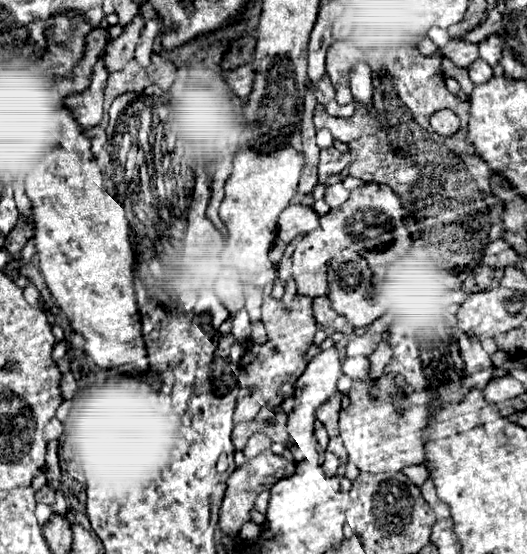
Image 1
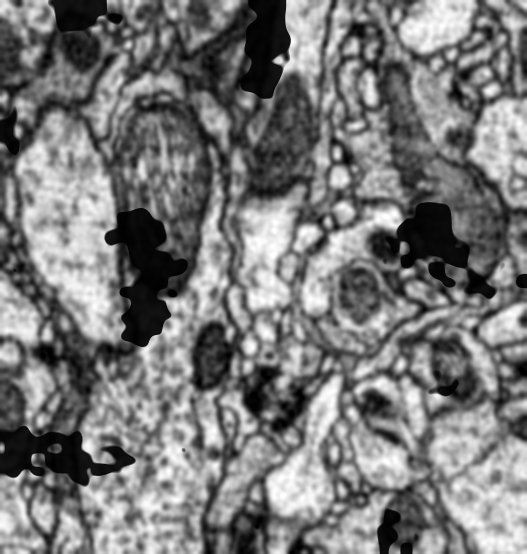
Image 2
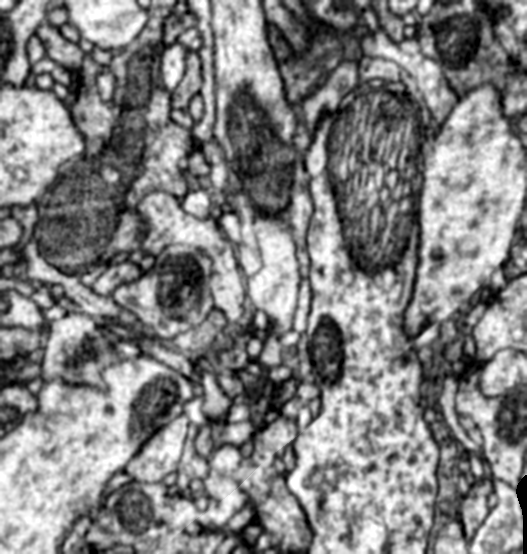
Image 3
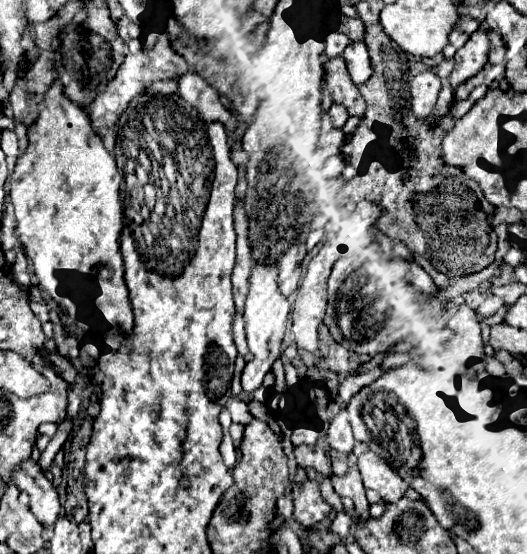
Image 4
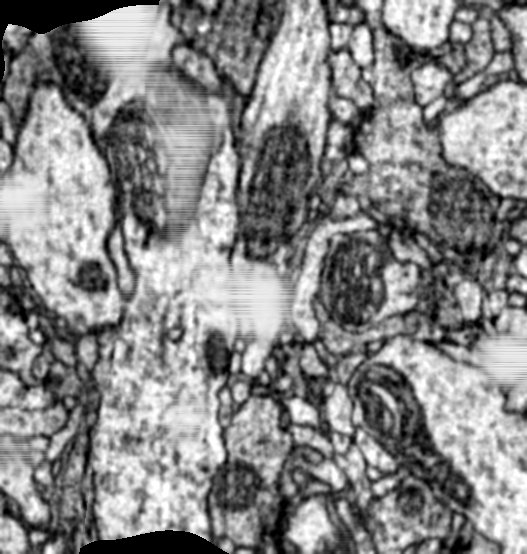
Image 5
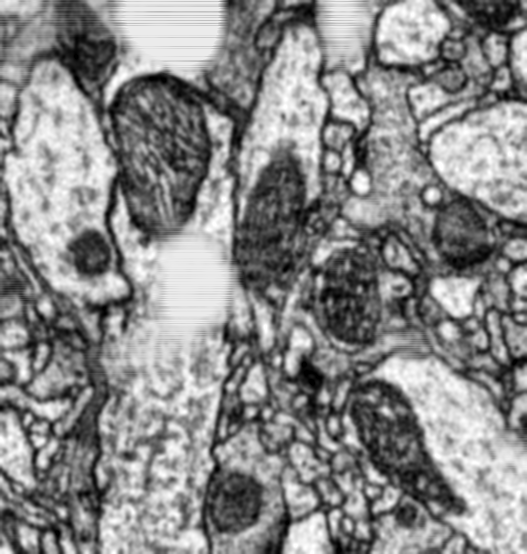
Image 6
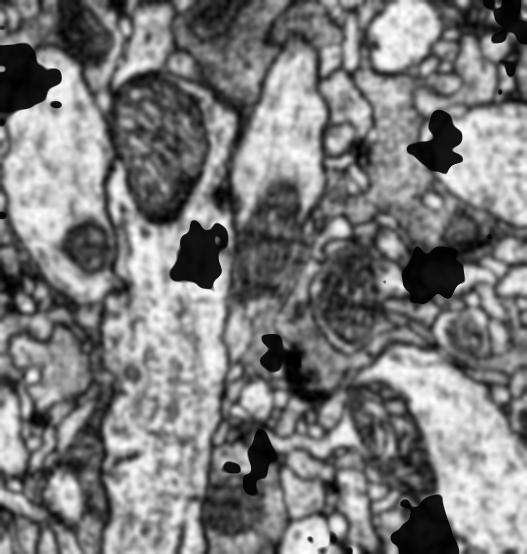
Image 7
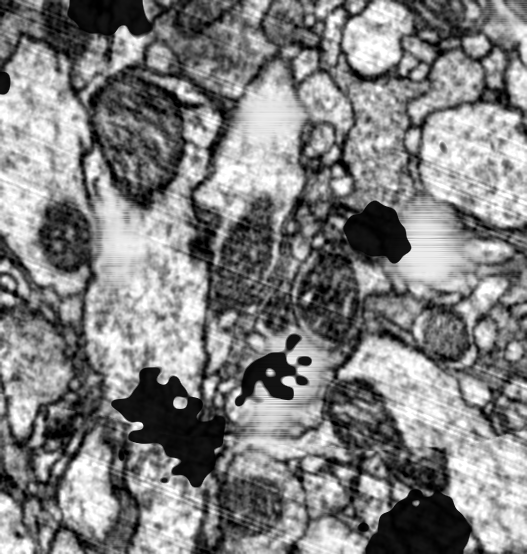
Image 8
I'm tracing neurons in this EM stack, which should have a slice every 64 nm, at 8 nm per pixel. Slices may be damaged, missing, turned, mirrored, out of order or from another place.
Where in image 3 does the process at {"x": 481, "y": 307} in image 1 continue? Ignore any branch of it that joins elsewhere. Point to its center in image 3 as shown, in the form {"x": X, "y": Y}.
{"x": 8, "y": 310}

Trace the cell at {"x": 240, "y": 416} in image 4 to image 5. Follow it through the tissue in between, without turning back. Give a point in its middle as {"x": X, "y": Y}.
{"x": 242, "y": 390}

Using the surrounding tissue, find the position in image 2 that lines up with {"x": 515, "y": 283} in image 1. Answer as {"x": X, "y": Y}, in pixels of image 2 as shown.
{"x": 526, "y": 299}

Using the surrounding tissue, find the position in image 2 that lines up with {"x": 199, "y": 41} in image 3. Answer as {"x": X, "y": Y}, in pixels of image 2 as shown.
{"x": 338, "y": 51}

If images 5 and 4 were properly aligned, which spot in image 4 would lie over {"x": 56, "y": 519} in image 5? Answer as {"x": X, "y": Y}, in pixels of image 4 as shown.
{"x": 63, "y": 509}

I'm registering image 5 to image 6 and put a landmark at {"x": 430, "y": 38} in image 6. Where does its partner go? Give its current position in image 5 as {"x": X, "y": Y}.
{"x": 433, "y": 21}

